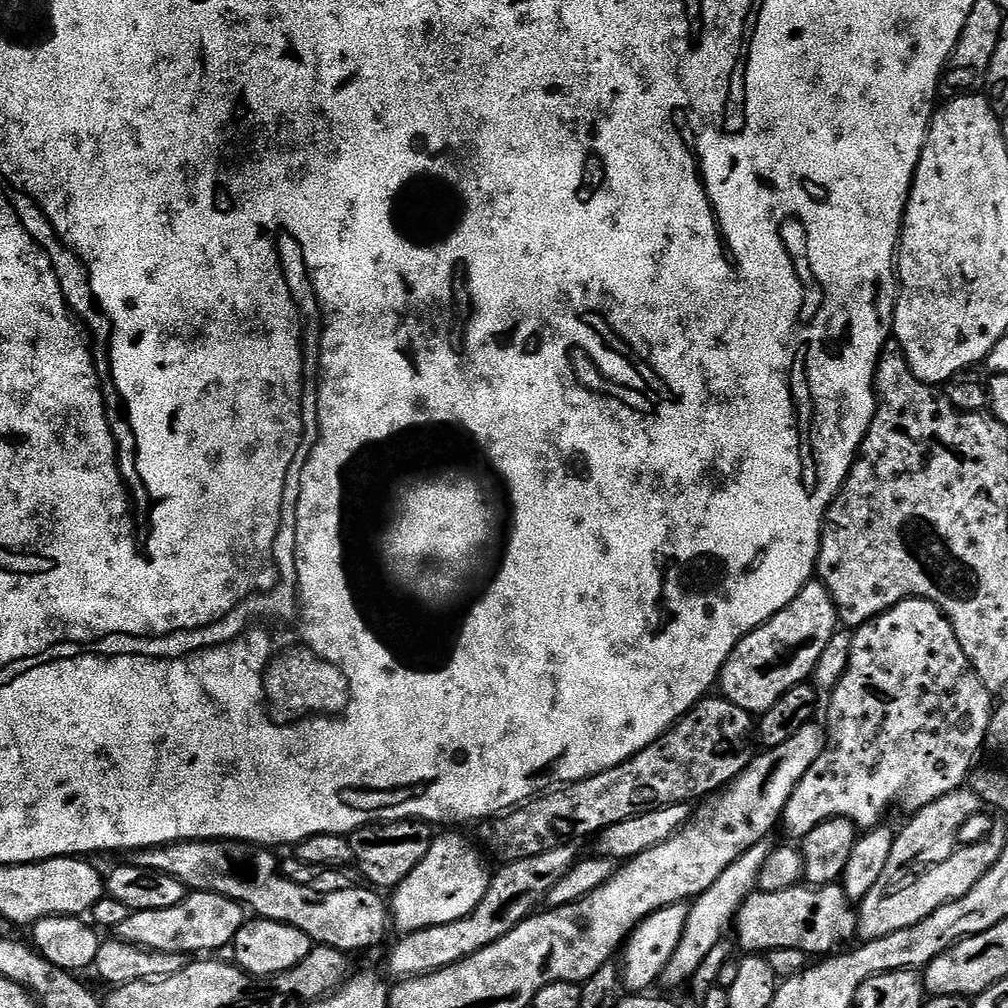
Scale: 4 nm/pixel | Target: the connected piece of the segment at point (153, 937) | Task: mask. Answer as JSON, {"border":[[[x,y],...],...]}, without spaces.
{"border":[[[189,891],[178,906],[166,910],[142,910],[132,912],[114,929],[115,935],[127,944],[137,944],[139,948],[149,948],[152,952],[166,954],[216,954],[219,948],[227,949],[238,930],[242,930],[246,919],[246,909],[237,900],[226,898],[213,892]]]}

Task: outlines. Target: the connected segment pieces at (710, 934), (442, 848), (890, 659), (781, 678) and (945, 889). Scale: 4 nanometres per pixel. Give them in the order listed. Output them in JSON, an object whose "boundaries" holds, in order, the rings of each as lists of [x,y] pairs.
{"boundaries":[[[[768,842],[750,845],[736,861],[722,871],[722,874],[715,879],[714,886],[710,886],[710,890],[706,890],[691,901],[686,918],[686,930],[682,930],[682,942],[678,942],[674,958],[670,958],[666,970],[659,978],[661,985],[680,988],[684,984],[685,987],[698,970],[698,966],[702,966],[702,958],[706,958],[706,954],[710,954],[710,950],[714,950],[714,946],[718,946],[718,942],[733,931],[736,916],[744,904],[744,899],[757,891],[756,879],[762,870],[762,862],[766,862],[773,849],[773,845]]],[[[440,836],[433,839],[430,850],[410,874],[400,883],[390,896],[390,920],[393,925],[401,928],[400,932],[407,934],[417,932],[430,926],[442,926],[446,922],[458,922],[458,918],[466,918],[482,902],[482,897],[486,895],[490,871],[484,865],[485,857],[478,851],[477,845],[467,840],[464,836]]],[[[915,598],[911,600],[903,600],[894,605],[890,610],[886,610],[882,615],[874,617],[872,620],[867,620],[860,628],[855,629],[852,638],[852,649],[850,650],[850,662],[846,666],[846,674],[842,674],[842,682],[838,682],[838,686],[833,692],[827,697],[826,708],[828,704],[828,724],[826,723],[826,739],[824,741],[824,752],[821,753],[820,757],[814,762],[814,766],[810,766],[810,770],[806,770],[806,774],[802,778],[802,782],[798,782],[798,786],[794,790],[794,794],[790,794],[790,802],[786,802],[784,807],[784,814],[782,817],[782,828],[785,828],[790,835],[793,836],[793,841],[800,842],[806,834],[810,834],[810,830],[814,830],[814,826],[818,826],[822,822],[832,820],[835,816],[841,816],[846,818],[850,823],[855,824],[857,829],[860,830],[871,830],[874,828],[881,827],[884,815],[888,812],[888,807],[891,806],[895,800],[904,799],[904,804],[908,807],[908,810],[915,810],[917,808],[925,808],[930,802],[934,802],[938,798],[942,798],[946,794],[951,792],[957,792],[959,788],[965,787],[966,781],[969,779],[970,773],[973,771],[974,765],[977,763],[976,755],[980,752],[980,747],[985,747],[988,738],[988,727],[992,721],[992,714],[994,711],[994,696],[993,693],[989,692],[987,686],[981,682],[978,678],[978,674],[972,671],[972,664],[966,658],[966,654],[962,650],[962,646],[958,642],[958,638],[954,634],[954,630],[950,626],[950,622],[944,616],[944,611],[938,607],[937,604],[932,604],[929,600],[917,600]]],[[[813,578],[781,612],[736,643],[720,672],[718,688],[724,691],[723,699],[753,714],[770,711],[782,694],[811,677],[818,658],[822,658],[822,650],[826,650],[836,631],[838,617],[830,590]]],[[[1000,832],[993,834],[989,840],[980,840],[977,844],[957,847],[950,858],[925,868],[915,878],[908,881],[896,892],[886,890],[870,890],[864,900],[858,904],[858,936],[861,941],[886,938],[886,934],[894,934],[897,930],[906,930],[906,926],[914,926],[914,922],[922,922],[922,918],[930,918],[938,906],[946,906],[974,890],[974,882],[998,862],[1006,840]]]]}

